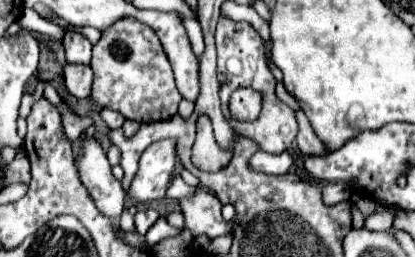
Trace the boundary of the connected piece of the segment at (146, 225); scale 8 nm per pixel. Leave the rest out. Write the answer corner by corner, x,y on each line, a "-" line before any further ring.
150,207
138,211
138,213
134,215
134,219
136,219
136,231
138,231
140,235
146,235
148,229
154,225
154,221
158,221
158,217
160,217
158,211
156,211
156,209
150,209

